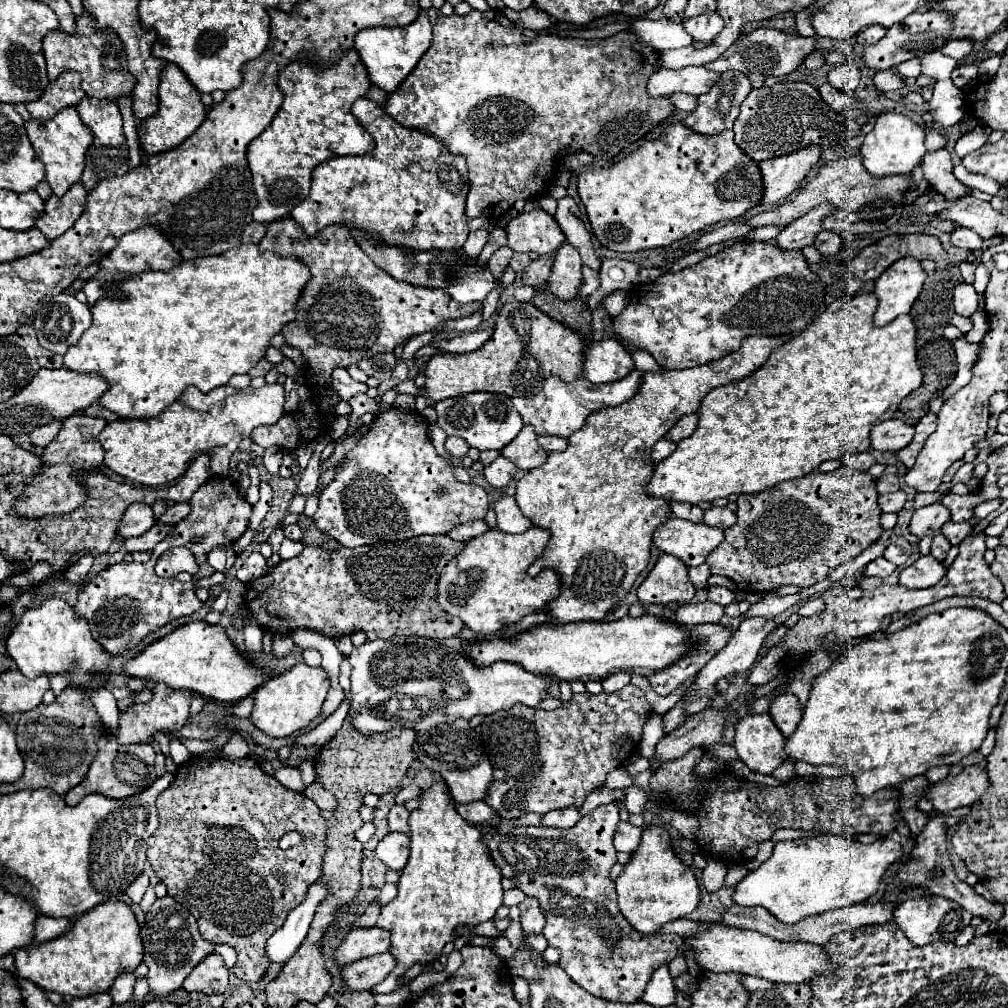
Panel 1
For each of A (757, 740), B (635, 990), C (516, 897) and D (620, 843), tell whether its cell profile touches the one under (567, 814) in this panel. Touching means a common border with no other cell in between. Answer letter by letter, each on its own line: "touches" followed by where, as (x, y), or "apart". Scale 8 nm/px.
A: apart
B: touches (563, 827)
C: apart
D: apart

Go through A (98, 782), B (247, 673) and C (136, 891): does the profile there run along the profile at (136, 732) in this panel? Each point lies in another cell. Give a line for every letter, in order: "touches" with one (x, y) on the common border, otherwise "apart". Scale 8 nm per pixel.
A: touches (129, 744)
B: touches (174, 688)
C: apart

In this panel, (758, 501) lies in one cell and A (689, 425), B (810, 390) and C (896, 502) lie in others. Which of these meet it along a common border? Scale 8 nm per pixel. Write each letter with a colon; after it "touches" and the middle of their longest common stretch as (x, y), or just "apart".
A: apart
B: touches (777, 484)
C: touches (878, 504)

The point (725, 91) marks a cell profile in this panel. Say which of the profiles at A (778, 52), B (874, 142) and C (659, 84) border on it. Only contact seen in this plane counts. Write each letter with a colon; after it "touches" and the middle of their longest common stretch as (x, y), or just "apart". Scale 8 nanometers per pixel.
A: touches (740, 72)
B: apart
C: touches (711, 87)

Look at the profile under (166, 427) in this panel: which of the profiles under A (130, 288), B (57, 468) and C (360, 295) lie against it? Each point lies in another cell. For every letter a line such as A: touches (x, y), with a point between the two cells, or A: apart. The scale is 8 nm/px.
A: touches (175, 400)
B: touches (101, 443)
C: touches (266, 425)

